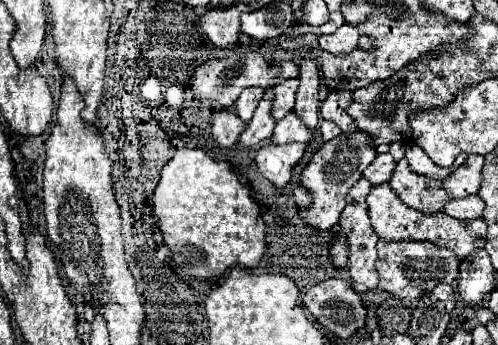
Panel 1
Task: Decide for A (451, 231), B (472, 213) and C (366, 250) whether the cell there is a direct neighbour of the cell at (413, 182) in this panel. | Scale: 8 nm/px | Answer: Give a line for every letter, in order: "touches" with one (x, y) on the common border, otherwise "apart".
A: touches (408, 205)
B: touches (447, 203)
C: apart

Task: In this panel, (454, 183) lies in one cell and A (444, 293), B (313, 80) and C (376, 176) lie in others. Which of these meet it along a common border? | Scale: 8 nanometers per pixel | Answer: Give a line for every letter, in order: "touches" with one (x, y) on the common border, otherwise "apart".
A: apart
B: apart
C: apart

